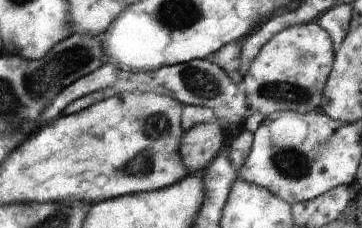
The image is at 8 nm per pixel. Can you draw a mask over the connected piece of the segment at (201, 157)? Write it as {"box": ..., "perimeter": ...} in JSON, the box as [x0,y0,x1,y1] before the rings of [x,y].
{"box":[182,120,224,174],"perimeter":[[[218,120],[200,123],[183,132],[182,158],[187,170],[194,174],[206,170],[222,150],[224,134]]]}

